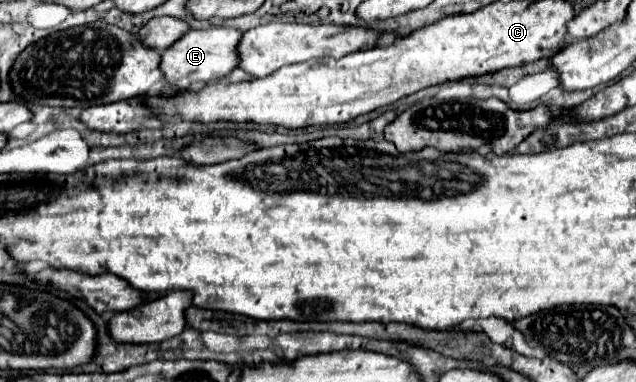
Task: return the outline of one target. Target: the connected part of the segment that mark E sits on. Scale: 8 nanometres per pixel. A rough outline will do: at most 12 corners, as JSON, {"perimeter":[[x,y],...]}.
{"perimeter":[[189,30],[161,54],[171,86],[199,90],[237,68],[241,30]]}

